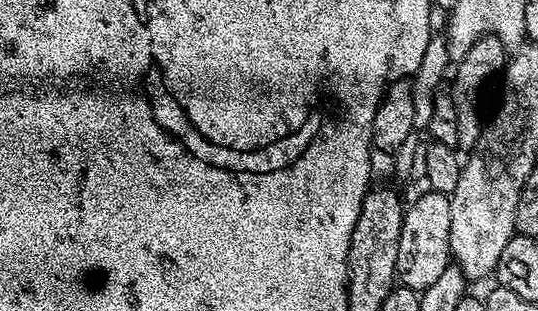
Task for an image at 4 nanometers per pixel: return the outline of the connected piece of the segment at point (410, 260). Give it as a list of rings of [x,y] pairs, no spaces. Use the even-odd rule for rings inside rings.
[[[425,190],[412,205],[406,207],[403,230],[399,238],[399,258],[397,259],[397,280],[400,287],[423,293],[427,286],[442,276],[443,270],[451,262],[449,243],[451,242],[451,206],[449,196],[444,192]]]

